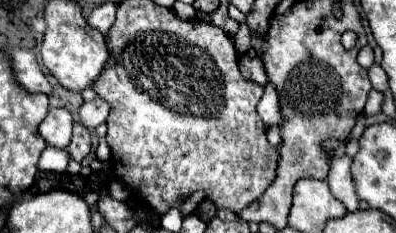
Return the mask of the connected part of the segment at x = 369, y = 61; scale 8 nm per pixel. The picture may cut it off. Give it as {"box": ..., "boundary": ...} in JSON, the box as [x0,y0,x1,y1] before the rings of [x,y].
{"box":[357,46,374,69],"boundary":[[[370,46],[363,47],[357,56],[357,61],[365,69],[369,69],[374,63],[374,53]]]}

